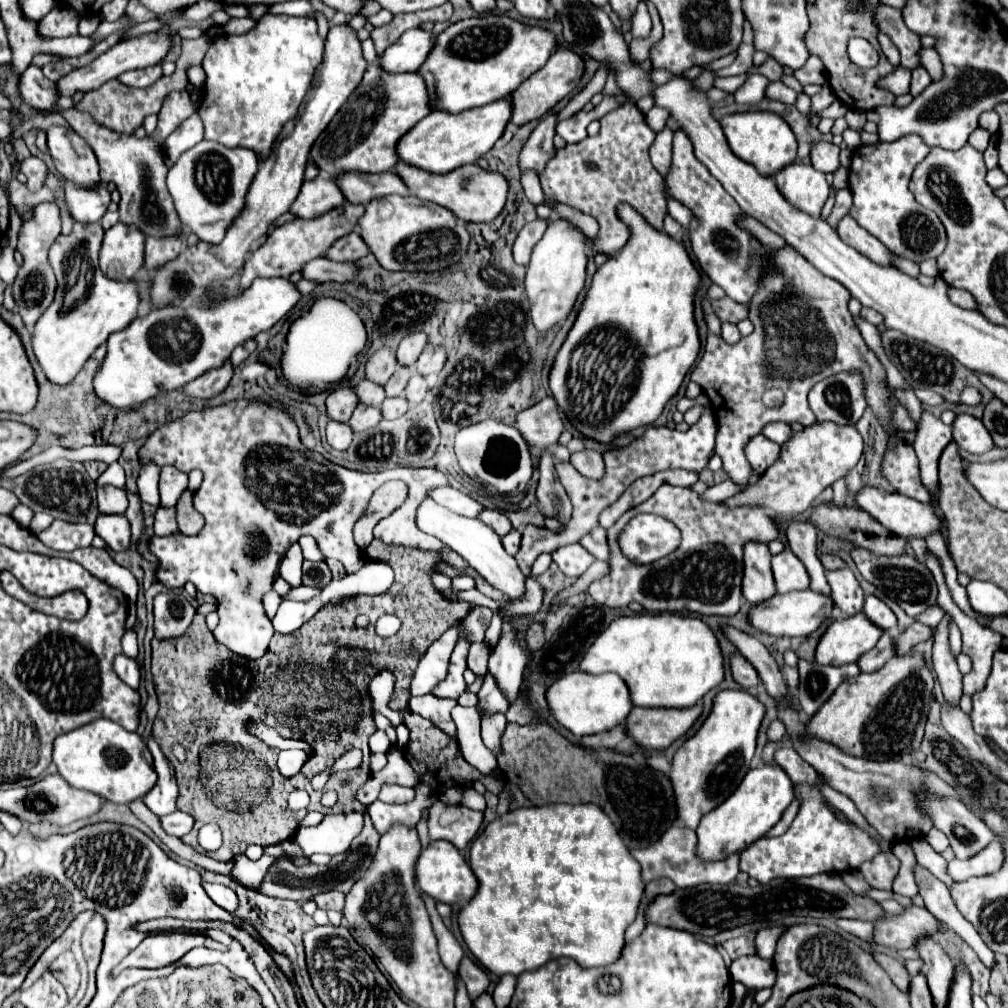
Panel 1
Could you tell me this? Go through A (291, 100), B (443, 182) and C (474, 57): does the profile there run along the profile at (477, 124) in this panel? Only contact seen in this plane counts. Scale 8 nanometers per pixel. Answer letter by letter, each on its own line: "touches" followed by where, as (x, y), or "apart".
A: apart
B: touches (433, 171)
C: touches (471, 107)

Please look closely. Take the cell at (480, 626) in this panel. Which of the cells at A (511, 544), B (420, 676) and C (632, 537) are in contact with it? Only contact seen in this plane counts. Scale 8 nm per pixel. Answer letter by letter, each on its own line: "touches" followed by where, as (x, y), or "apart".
A: apart
B: touches (457, 631)
C: apart

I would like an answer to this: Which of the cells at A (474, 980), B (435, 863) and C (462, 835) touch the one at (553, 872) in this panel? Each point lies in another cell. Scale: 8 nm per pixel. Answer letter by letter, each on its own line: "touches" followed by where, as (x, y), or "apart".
A: touches (477, 962)
B: touches (475, 878)
C: touches (471, 842)

